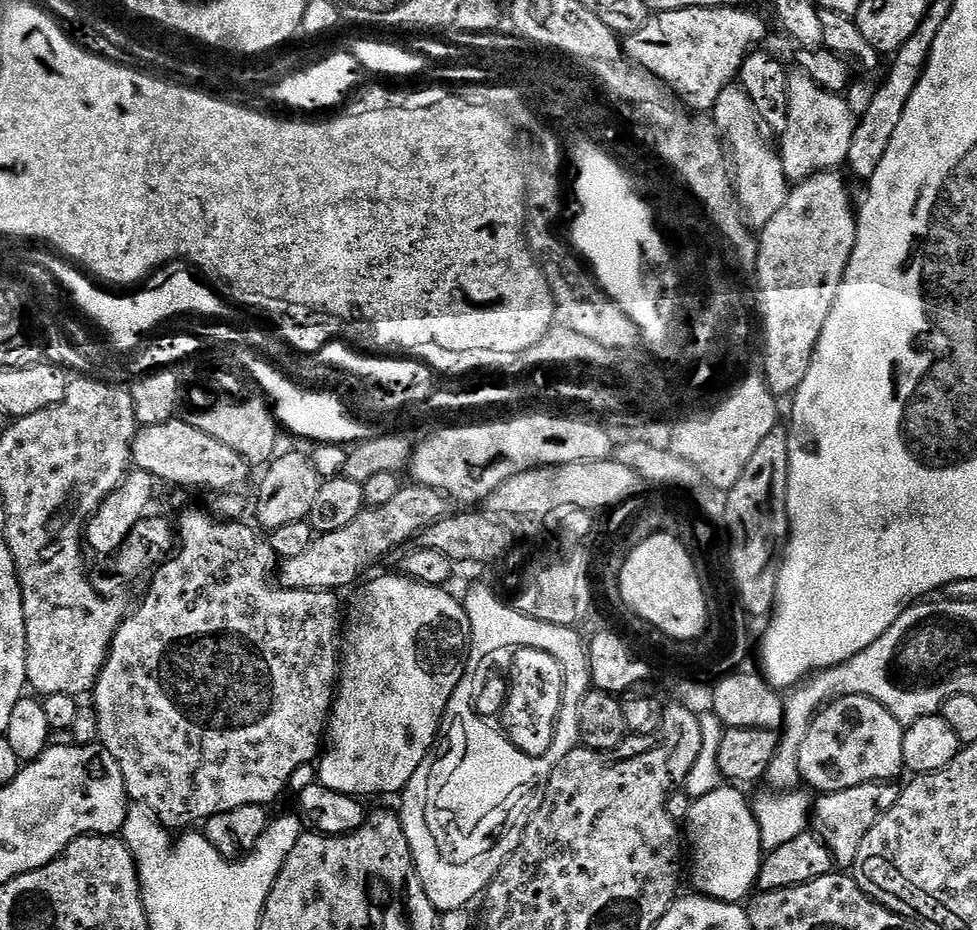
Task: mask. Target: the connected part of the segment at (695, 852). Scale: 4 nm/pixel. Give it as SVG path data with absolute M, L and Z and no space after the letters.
M721 786L710 794L695 797L686 821L686 844L687 847L688 844L692 847L692 884L696 887L693 889L699 895L709 896L712 900L721 900L727 904L740 904L753 895L762 859L760 827L756 814L750 800L740 792L743 791L736 786Z

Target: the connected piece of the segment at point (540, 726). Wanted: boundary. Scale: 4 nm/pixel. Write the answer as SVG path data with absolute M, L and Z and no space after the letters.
M526 647L517 649L513 656L508 675L509 690L500 713L501 727L520 752L530 757L544 756L555 745L552 726L562 714L566 674L562 672L561 661L546 651Z

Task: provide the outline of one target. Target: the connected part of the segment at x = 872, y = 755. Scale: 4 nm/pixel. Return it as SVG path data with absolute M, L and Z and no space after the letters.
M842 696L831 704L820 709L812 718L812 724L806 734L806 742L802 742L802 750L798 754L795 767L798 776L809 784L809 789L817 788L817 793L850 790L850 786L863 784L882 784L897 779L899 772L905 771L902 758L902 738L905 725L900 723L886 706L882 706L869 696Z

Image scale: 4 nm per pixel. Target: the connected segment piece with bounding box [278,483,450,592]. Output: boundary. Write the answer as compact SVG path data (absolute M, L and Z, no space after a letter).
M413 483L411 487L401 487L400 493L387 506L365 507L358 518L350 522L350 526L317 535L310 550L279 565L278 582L290 590L336 592L340 588L348 588L363 572L370 571L383 556L390 555L407 540L415 541L424 529L449 515L449 501L444 493L435 492L433 488L423 488L418 483Z

